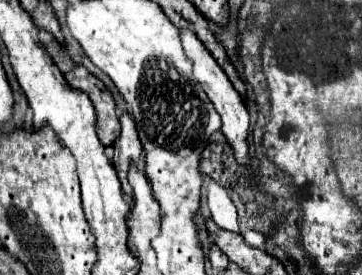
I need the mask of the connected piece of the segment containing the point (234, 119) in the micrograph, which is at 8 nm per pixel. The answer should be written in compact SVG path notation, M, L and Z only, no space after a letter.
M181 29L181 43L183 49L187 53L187 59L193 63L193 77L199 81L199 85L203 87L203 91L209 95L211 103L215 105L215 109L221 115L223 127L221 131L225 133L227 141L231 143L235 157L241 165L249 163L249 155L247 155L247 133L249 133L249 111L243 103L243 97L235 91L235 87L231 85L231 81L227 79L227 75L223 73L223 69L217 65L217 61L211 57L211 53L205 49L205 45L195 37L195 33L191 29Z

